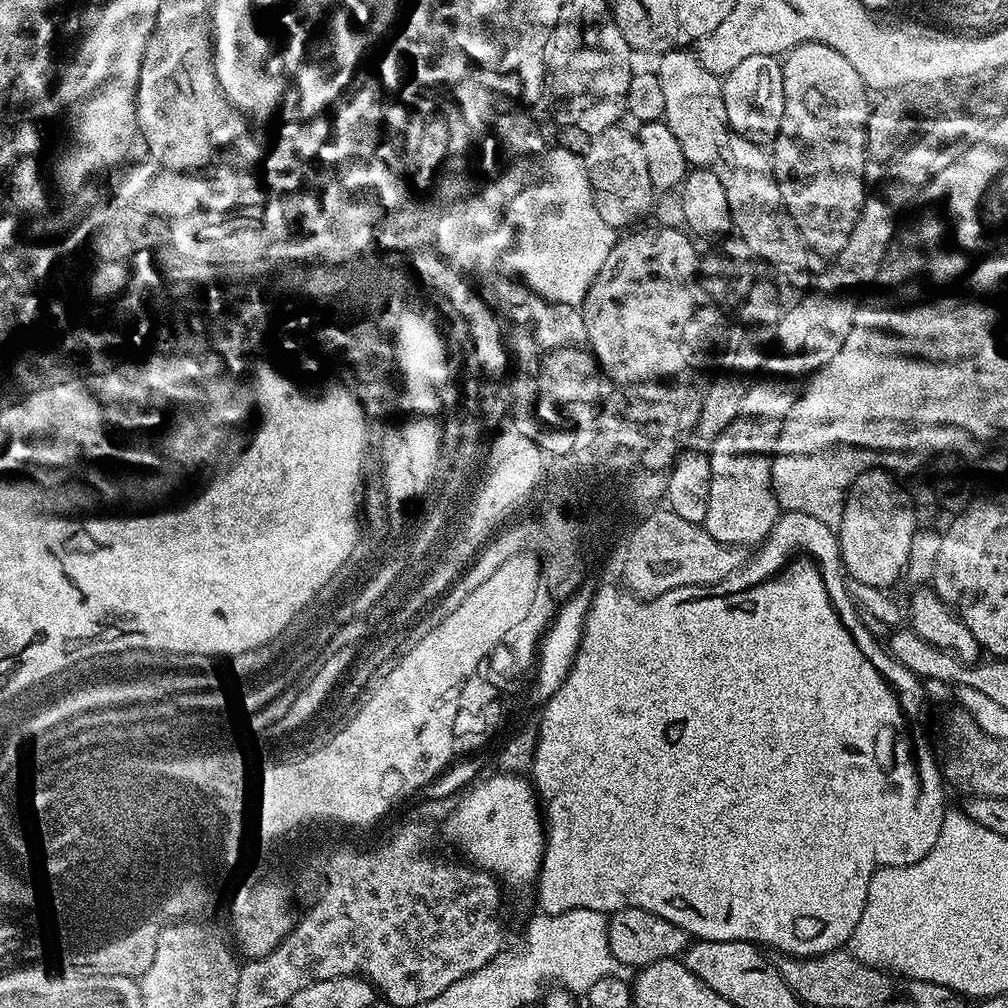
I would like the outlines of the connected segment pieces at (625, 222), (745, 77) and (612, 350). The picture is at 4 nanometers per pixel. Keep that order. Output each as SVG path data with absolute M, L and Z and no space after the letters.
M623 125L608 127L591 137L587 150L584 150L584 165L587 178L591 184L592 197L597 207L598 214L607 225L617 230L624 226L634 226L640 218L650 210L656 189L650 182L647 173L646 158L643 155L641 143L638 142L632 130Z
M755 55L752 58L743 59L730 70L728 76L723 77L724 105L726 106L726 118L728 124L740 136L752 141L756 145L767 145L776 139L778 130L782 126L782 114L784 113L784 91L782 90L782 64L777 57Z
M640 229L617 239L582 305L588 345L596 355L601 373L616 386L683 377L683 372L703 362L704 352L711 350L720 328L717 301L708 295L699 277L699 255L693 239L683 229Z

